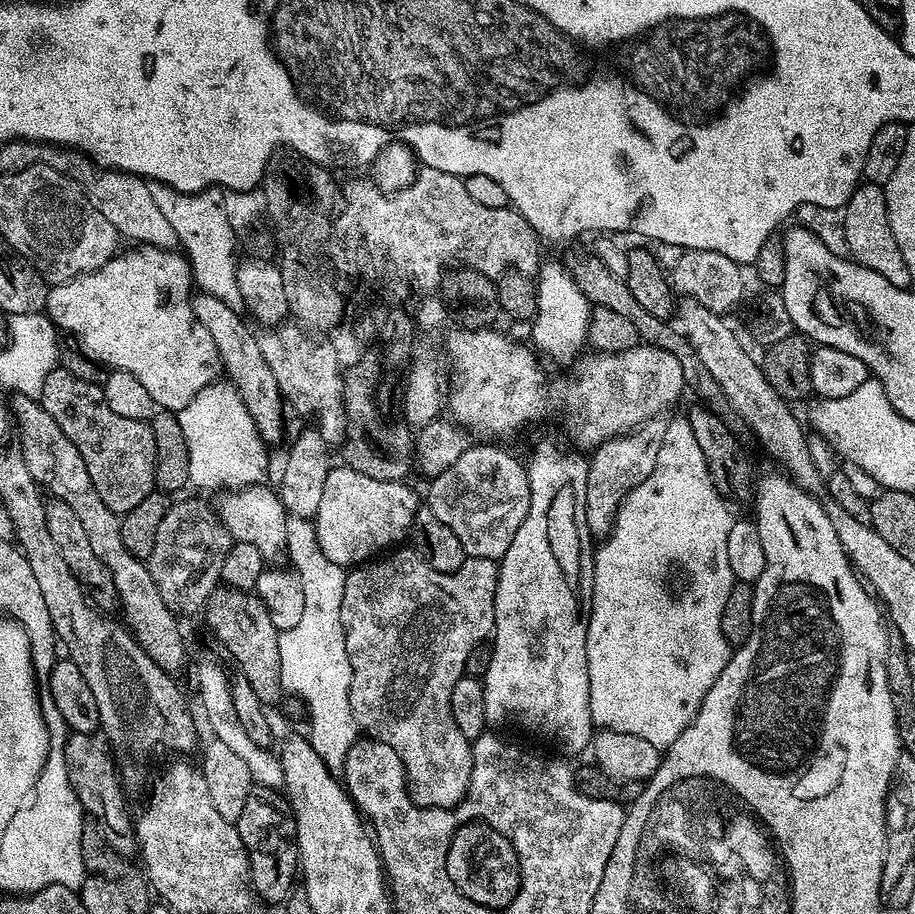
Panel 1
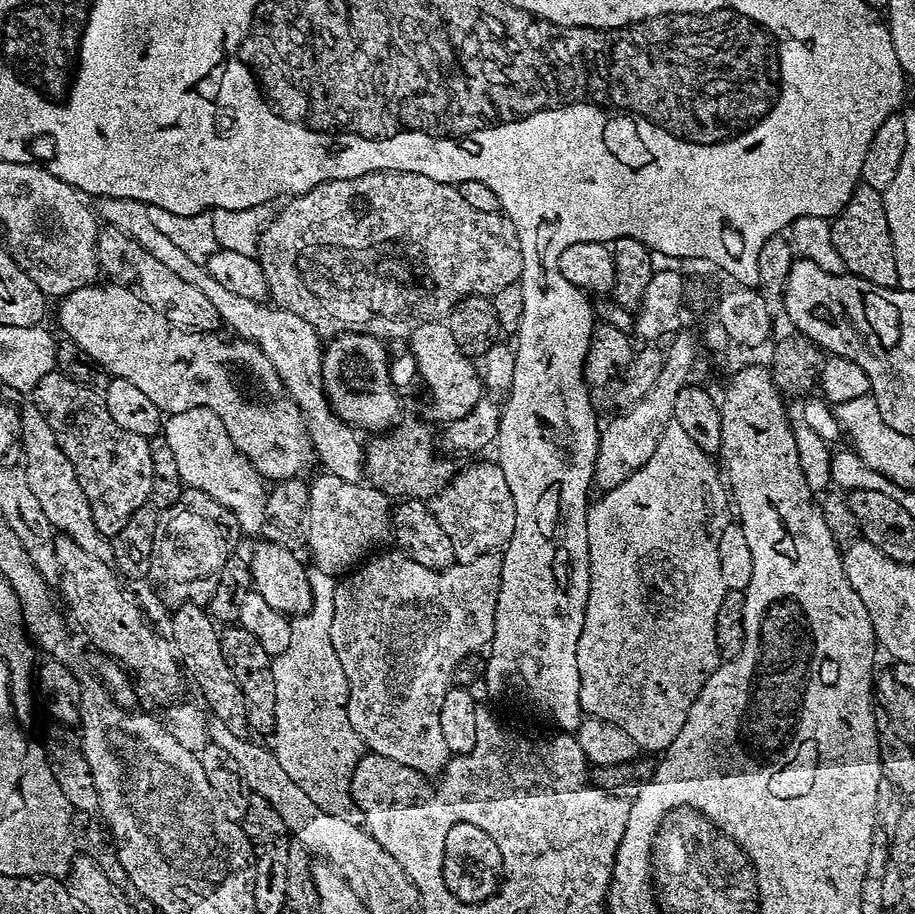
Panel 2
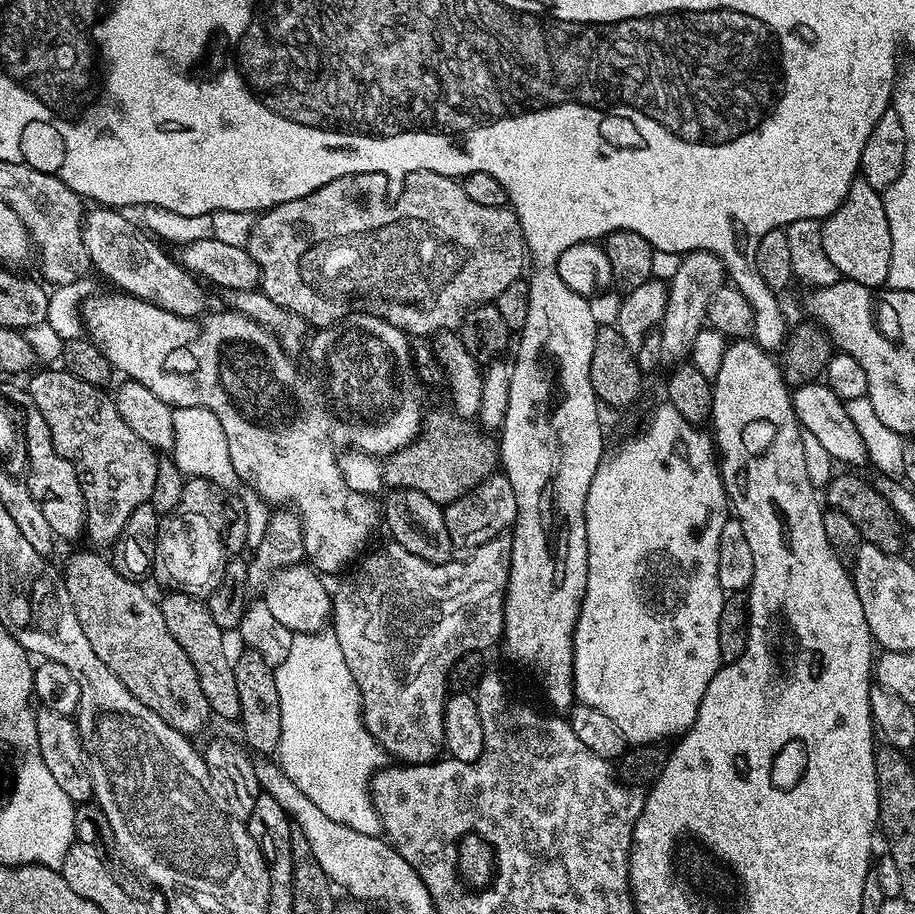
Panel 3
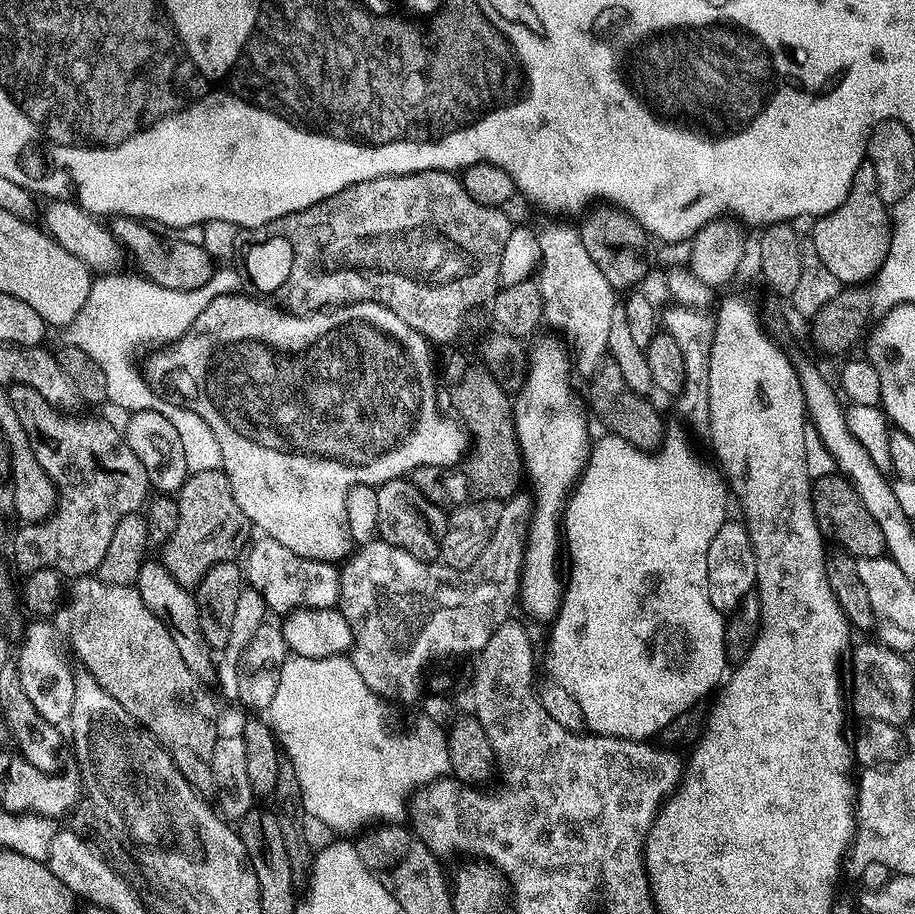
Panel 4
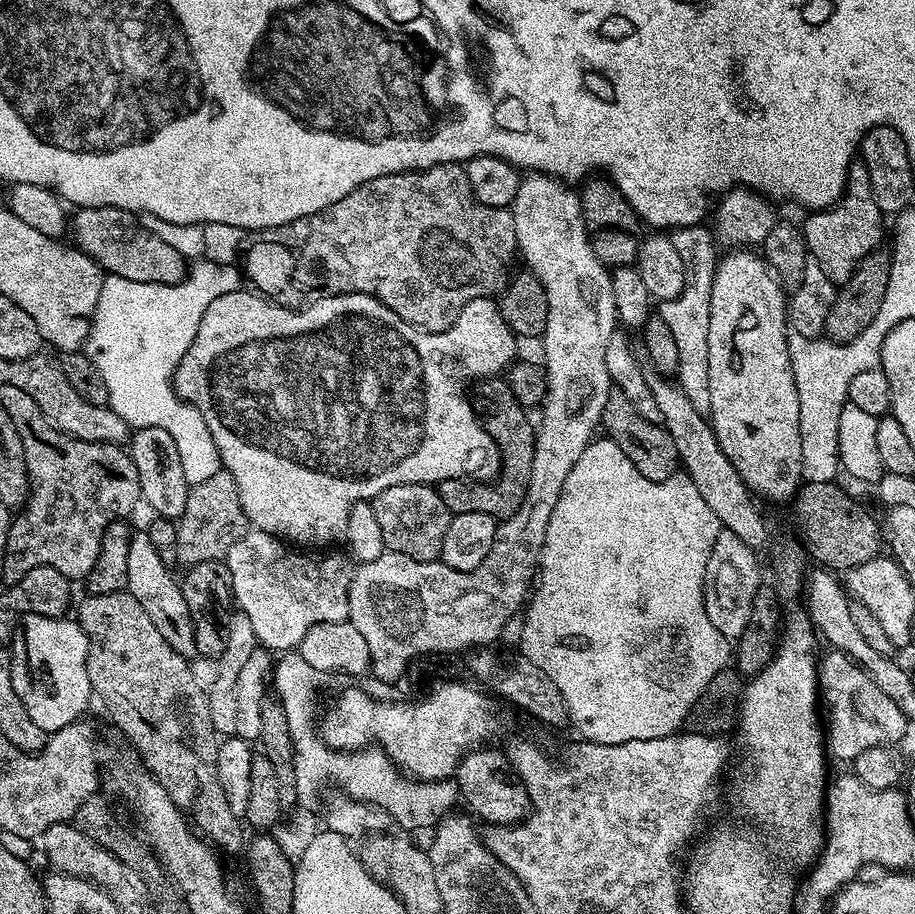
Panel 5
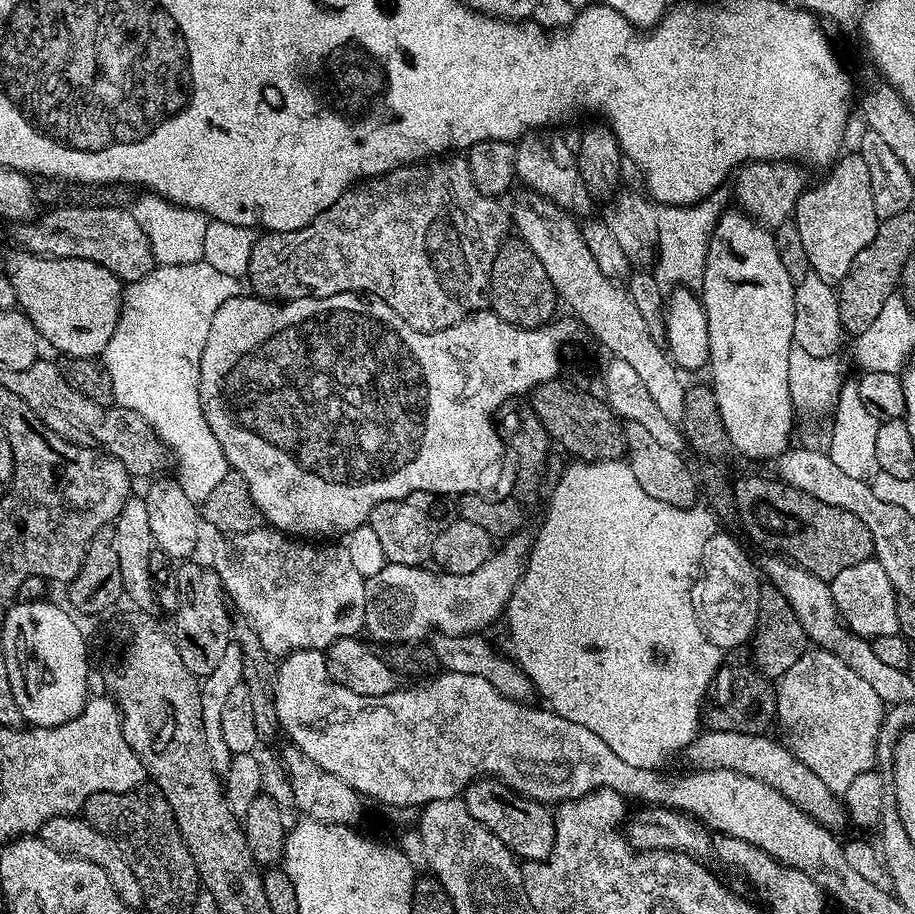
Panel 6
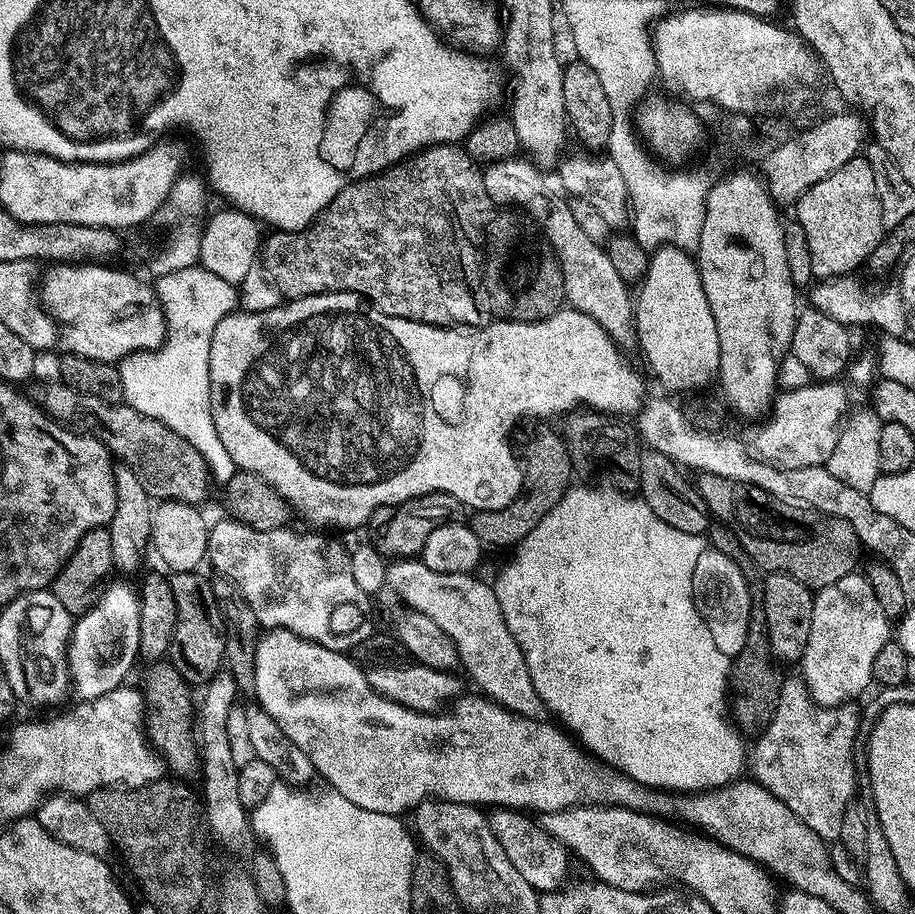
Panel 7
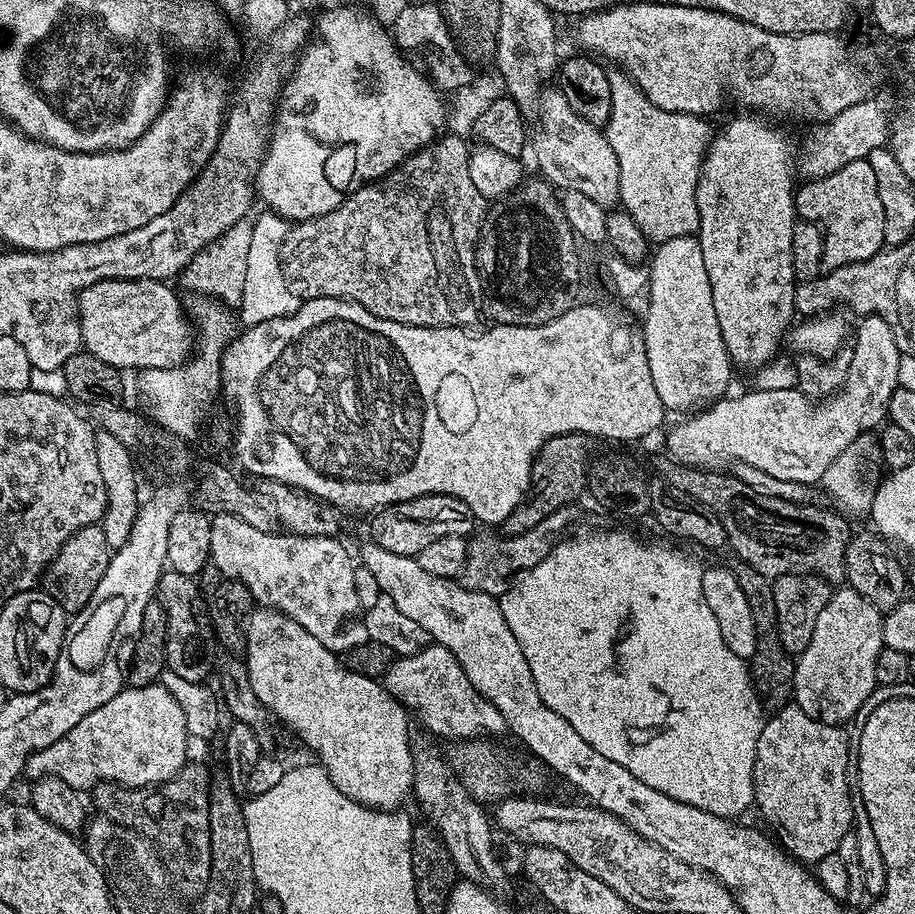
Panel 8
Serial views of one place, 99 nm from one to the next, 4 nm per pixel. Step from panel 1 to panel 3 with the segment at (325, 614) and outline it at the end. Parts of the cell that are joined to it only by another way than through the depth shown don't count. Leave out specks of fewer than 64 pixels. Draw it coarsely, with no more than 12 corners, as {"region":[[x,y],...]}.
{"region":[[336,633],[274,671],[280,768],[328,818],[380,836],[366,730]]}

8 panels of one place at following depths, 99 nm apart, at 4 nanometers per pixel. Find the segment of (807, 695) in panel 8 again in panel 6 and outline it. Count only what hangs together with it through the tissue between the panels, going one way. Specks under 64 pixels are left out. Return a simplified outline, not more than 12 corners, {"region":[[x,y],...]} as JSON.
{"region":[[876,559],[830,581],[848,631],[899,633],[898,593]]}

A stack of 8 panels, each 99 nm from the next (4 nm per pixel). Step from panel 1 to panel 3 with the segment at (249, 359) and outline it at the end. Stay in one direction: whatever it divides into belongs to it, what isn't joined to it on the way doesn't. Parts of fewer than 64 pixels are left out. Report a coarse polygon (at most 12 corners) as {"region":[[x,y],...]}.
{"region":[[107,206],[84,217],[88,263],[121,293],[176,316],[201,281]]}

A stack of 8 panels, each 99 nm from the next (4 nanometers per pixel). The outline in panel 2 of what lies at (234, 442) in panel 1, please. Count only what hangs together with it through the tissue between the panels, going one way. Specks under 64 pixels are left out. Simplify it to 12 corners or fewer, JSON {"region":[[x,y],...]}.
{"region":[[217,409],[173,411],[162,434],[187,487],[241,525],[268,498]]}

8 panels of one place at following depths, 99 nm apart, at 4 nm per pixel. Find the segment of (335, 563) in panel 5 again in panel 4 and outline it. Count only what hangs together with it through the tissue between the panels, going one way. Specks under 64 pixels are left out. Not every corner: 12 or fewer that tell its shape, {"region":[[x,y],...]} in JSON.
{"region":[[260,538],[246,578],[273,613],[339,601],[340,568]]}

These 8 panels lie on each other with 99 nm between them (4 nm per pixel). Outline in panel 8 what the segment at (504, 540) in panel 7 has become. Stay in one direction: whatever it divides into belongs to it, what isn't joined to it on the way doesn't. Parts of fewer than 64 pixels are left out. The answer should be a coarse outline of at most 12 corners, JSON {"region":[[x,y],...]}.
{"region":[[576,432],[550,438],[528,492],[502,525],[517,536],[545,523],[583,479]]}

